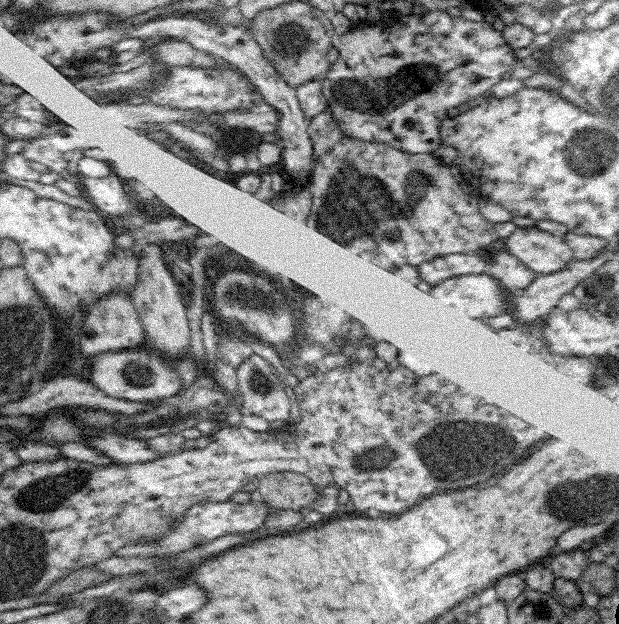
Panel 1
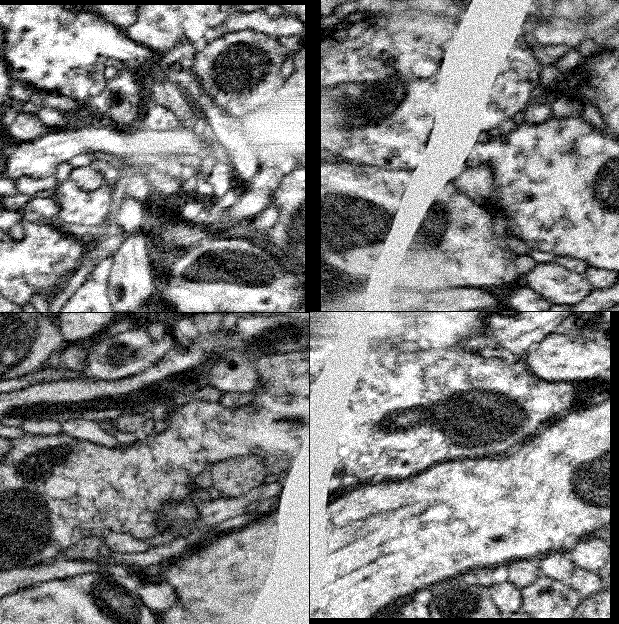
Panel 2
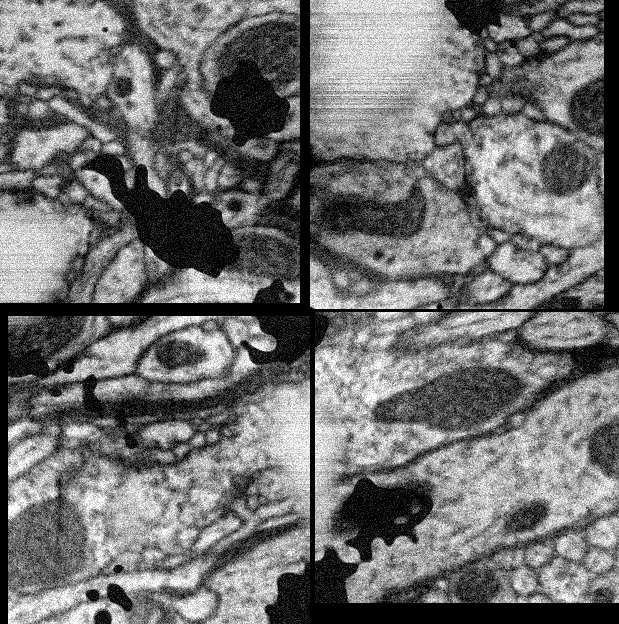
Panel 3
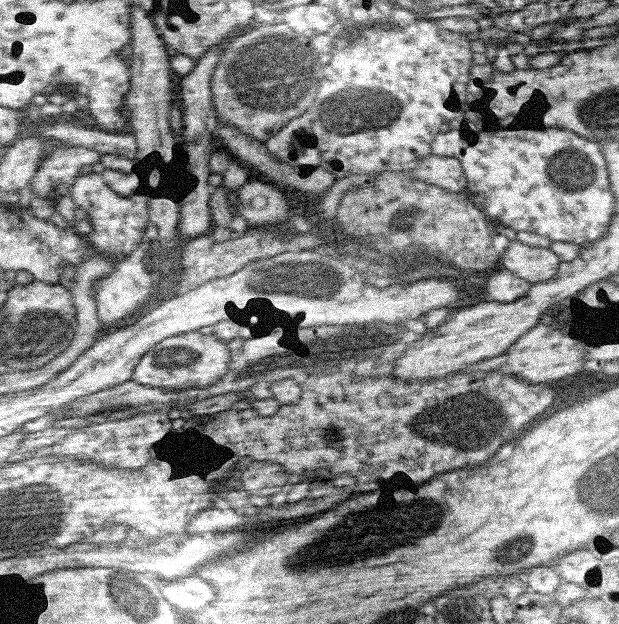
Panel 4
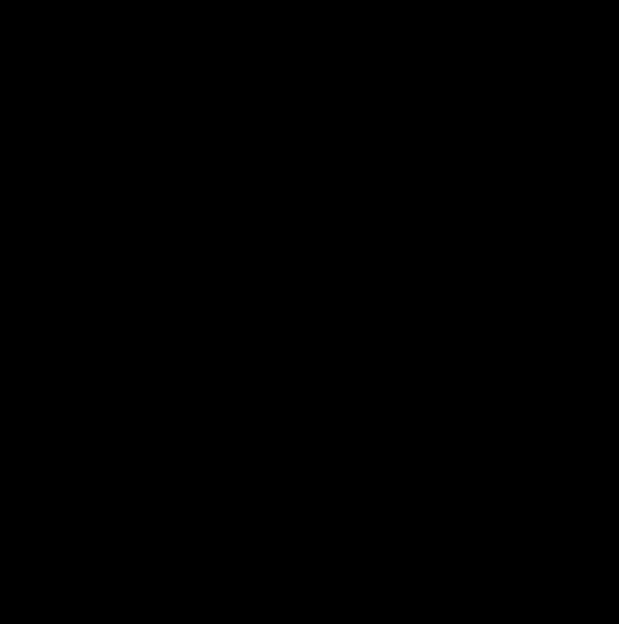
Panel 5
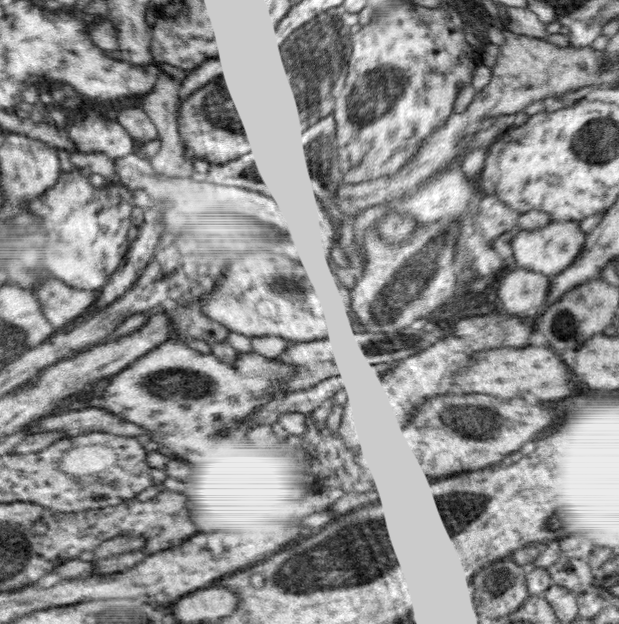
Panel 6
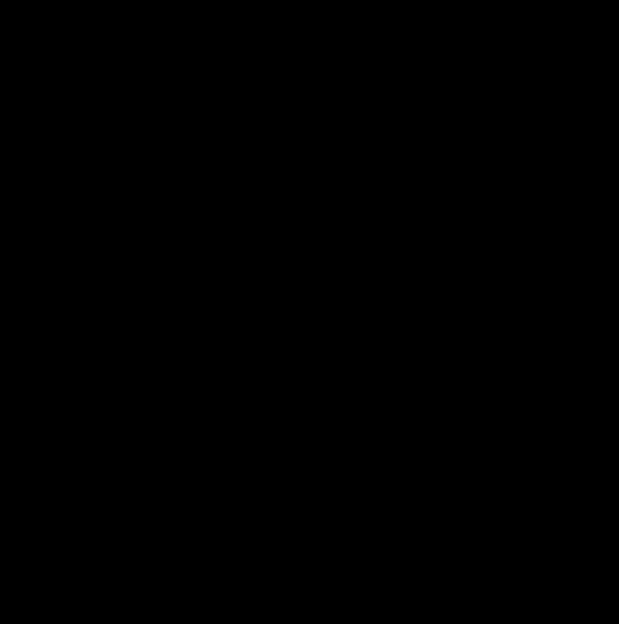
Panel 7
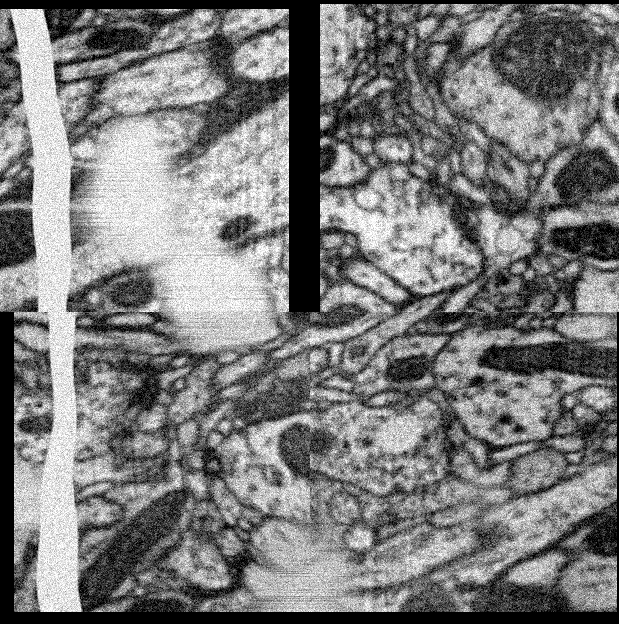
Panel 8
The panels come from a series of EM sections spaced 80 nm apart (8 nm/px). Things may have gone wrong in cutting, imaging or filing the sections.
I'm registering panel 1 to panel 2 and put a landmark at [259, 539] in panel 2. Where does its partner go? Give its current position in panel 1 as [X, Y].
[306, 550]

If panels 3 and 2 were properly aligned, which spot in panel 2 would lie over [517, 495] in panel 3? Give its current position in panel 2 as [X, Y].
[503, 517]

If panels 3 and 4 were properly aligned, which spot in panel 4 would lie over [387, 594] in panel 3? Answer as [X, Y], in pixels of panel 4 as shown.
[381, 619]

